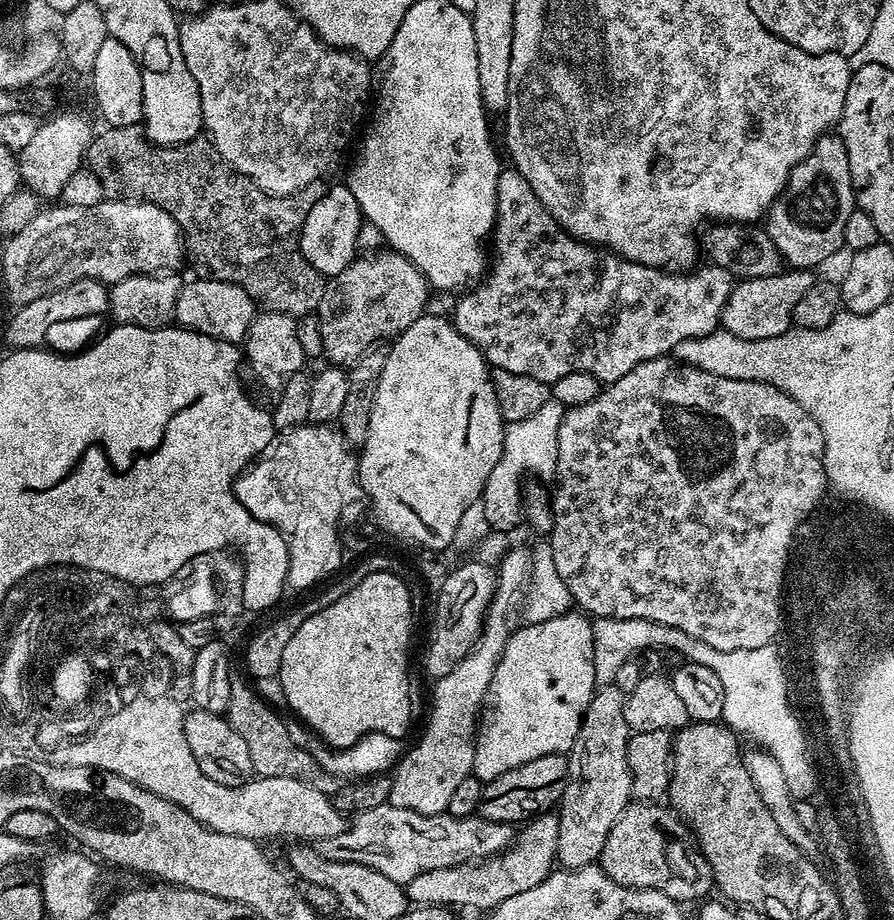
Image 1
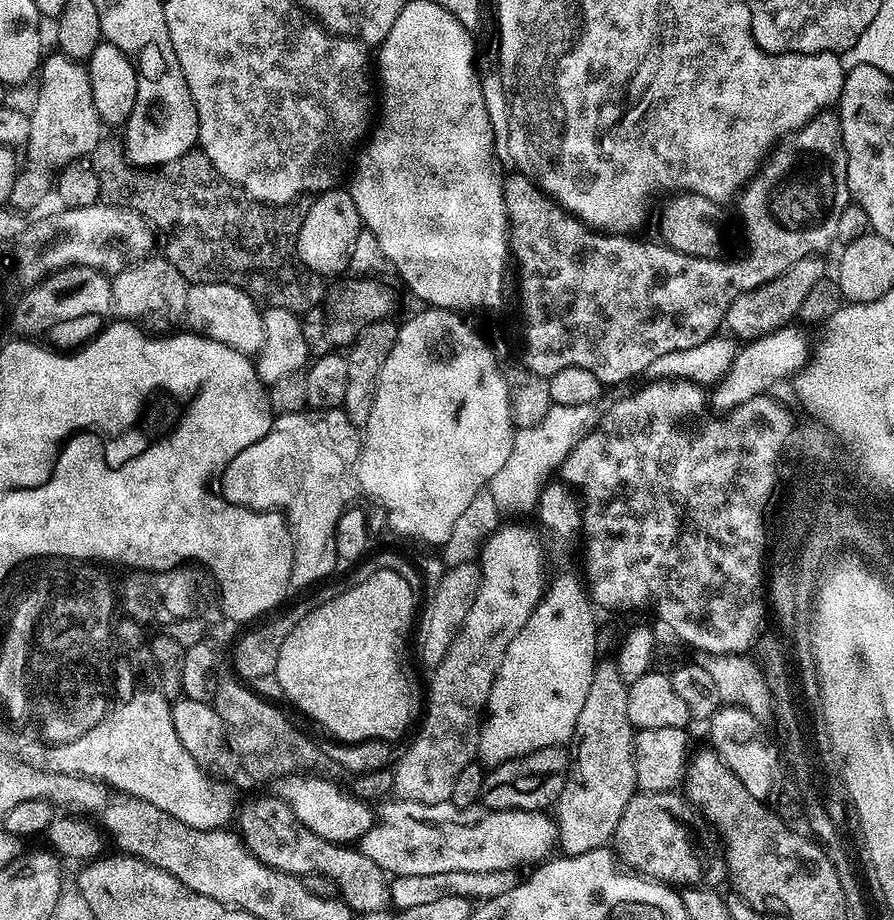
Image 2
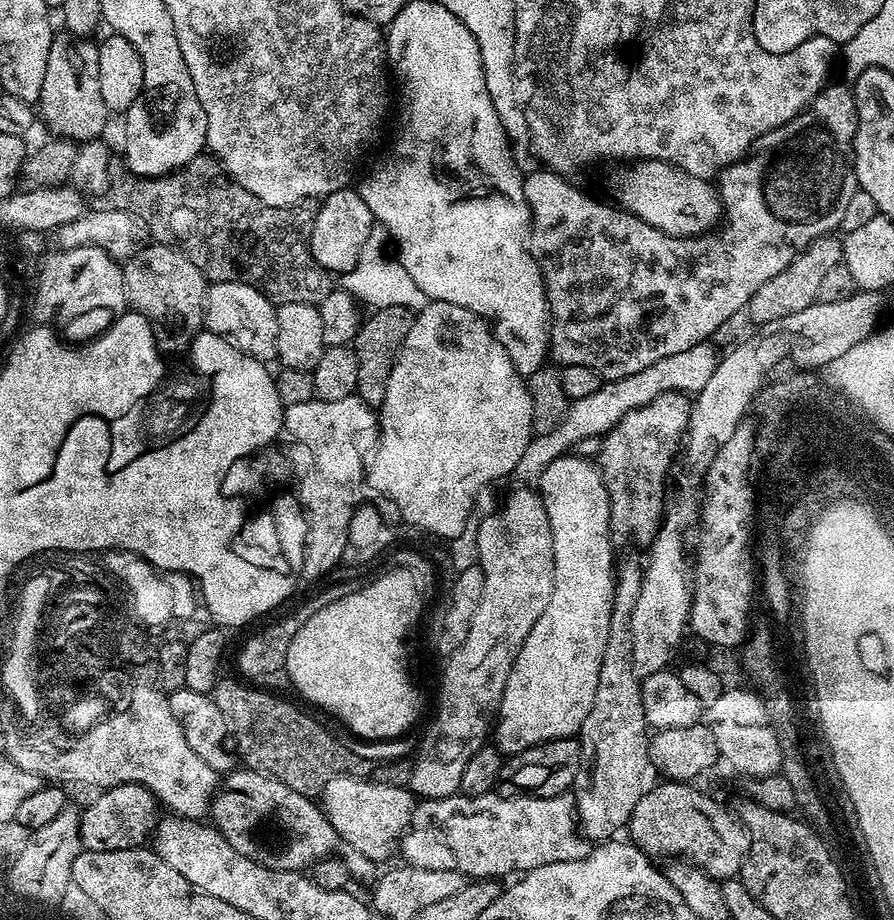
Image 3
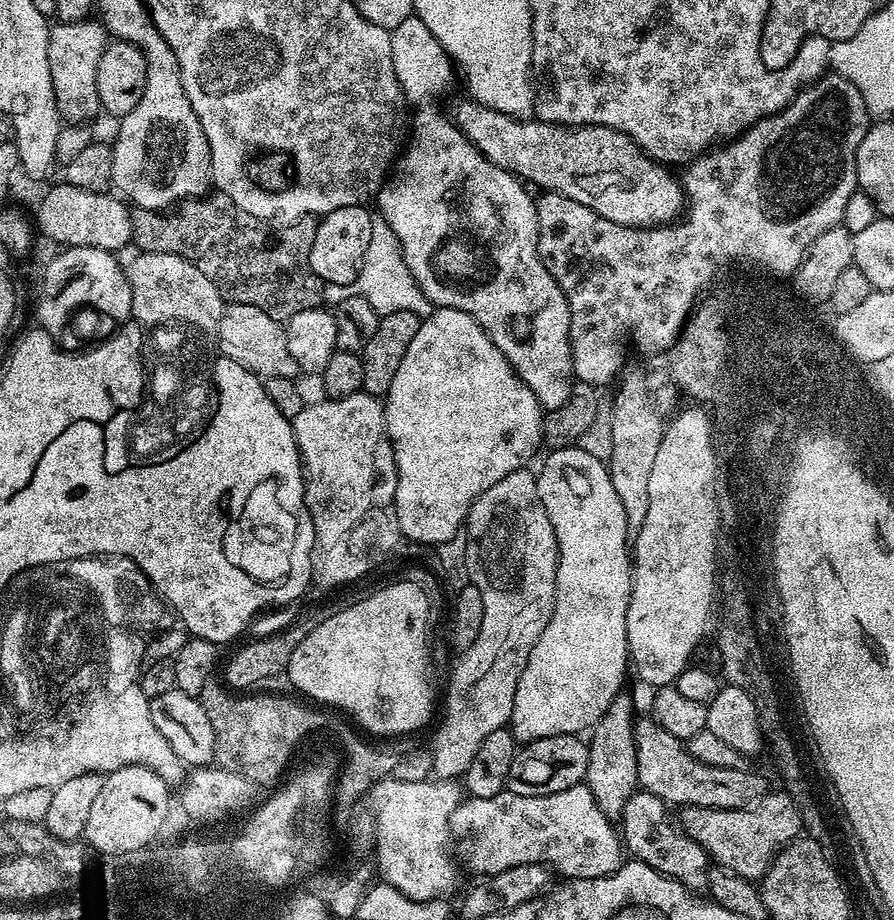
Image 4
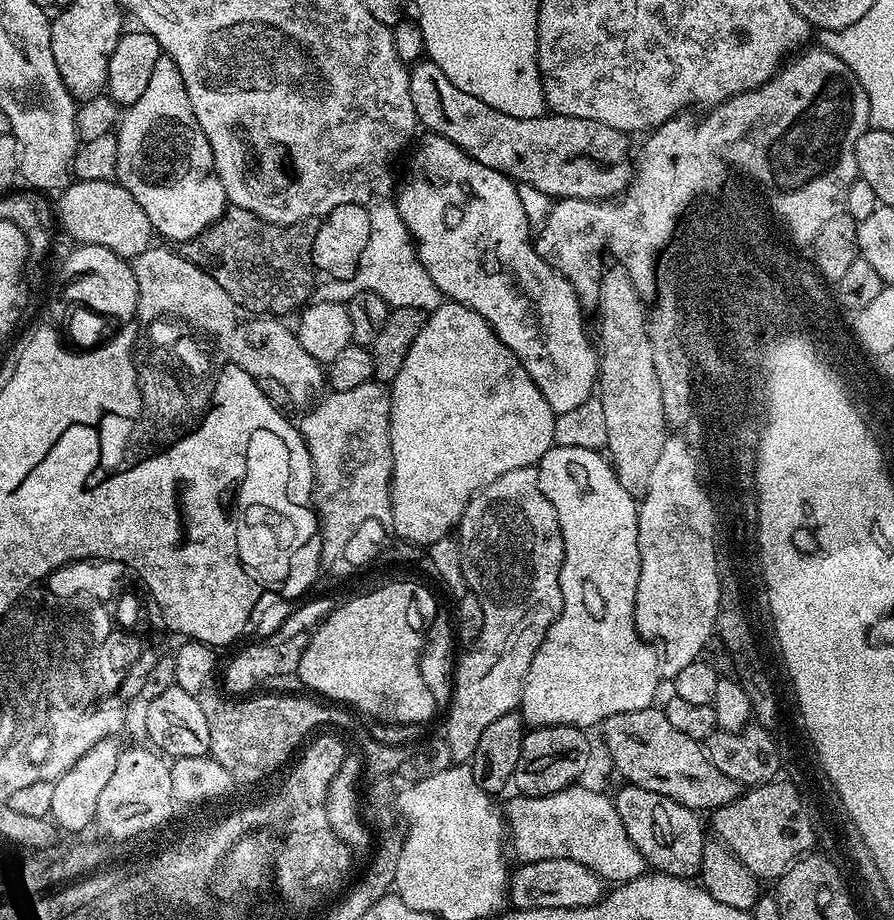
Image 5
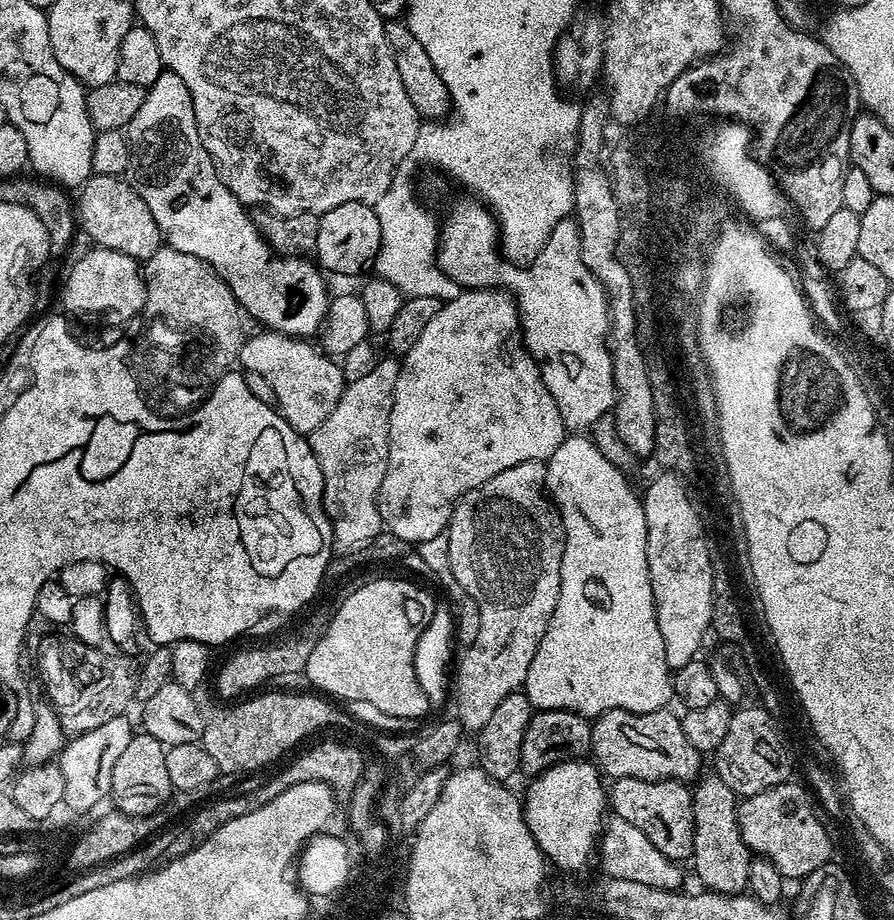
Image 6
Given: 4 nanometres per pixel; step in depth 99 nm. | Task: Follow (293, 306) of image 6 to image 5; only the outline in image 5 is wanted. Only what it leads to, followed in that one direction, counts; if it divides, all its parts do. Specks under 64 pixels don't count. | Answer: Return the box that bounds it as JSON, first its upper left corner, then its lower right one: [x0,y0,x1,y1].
[114,54,226,242]

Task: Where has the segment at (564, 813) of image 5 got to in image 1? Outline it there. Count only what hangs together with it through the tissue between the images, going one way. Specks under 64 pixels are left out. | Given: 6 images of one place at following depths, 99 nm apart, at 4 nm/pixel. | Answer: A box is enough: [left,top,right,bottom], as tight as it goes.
[322,803,513,886]

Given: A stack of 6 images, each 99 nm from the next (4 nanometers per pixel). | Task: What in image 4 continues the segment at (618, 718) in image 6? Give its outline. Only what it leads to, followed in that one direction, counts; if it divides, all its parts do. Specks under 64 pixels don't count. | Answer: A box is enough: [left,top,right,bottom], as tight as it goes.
[632,719,770,808]

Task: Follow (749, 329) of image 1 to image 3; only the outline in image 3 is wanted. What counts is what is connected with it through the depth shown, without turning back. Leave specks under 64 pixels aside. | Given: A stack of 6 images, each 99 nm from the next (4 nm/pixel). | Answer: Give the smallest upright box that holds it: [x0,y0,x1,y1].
[747,234,844,326]

